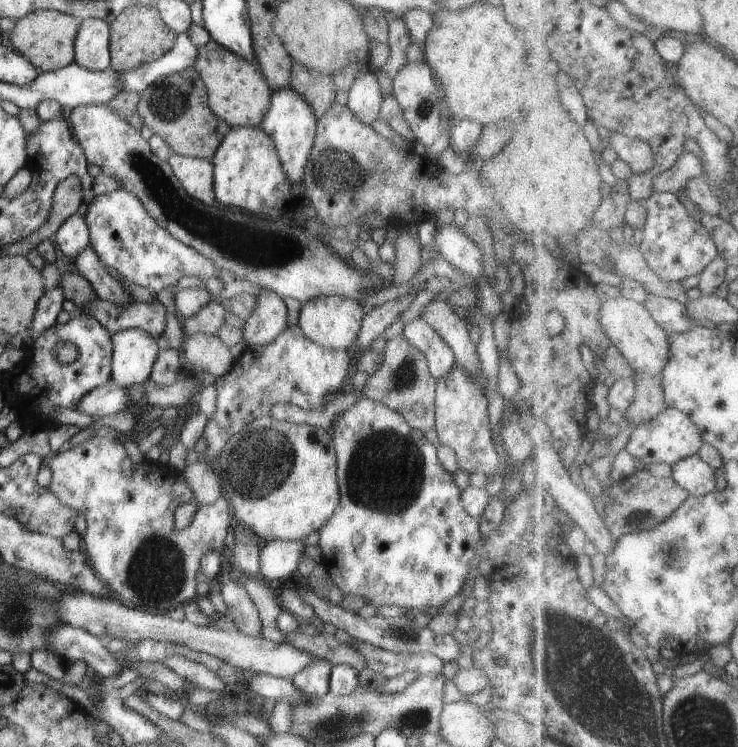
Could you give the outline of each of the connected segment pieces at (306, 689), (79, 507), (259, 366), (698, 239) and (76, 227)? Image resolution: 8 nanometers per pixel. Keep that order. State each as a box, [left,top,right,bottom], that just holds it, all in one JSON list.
[[291,657,333,698],[47,437,235,615],[200,324,350,464],[639,193,721,282],[53,215,90,259]]

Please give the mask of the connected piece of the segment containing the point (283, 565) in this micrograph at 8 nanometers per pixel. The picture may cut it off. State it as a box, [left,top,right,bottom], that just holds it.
[259,540,305,582]

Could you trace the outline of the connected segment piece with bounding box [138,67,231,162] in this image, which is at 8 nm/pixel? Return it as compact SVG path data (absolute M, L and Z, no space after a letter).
M193 67L182 73L160 78L150 84L140 96L138 113L142 124L150 127L154 135L159 135L175 154L199 157L211 162L218 146L231 130L224 120L210 111L206 86Z

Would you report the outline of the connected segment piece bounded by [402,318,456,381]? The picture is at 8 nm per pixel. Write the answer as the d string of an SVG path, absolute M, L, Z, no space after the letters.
M417 318L406 324L402 336L424 354L430 375L436 381L444 379L453 370L454 352L423 319Z

